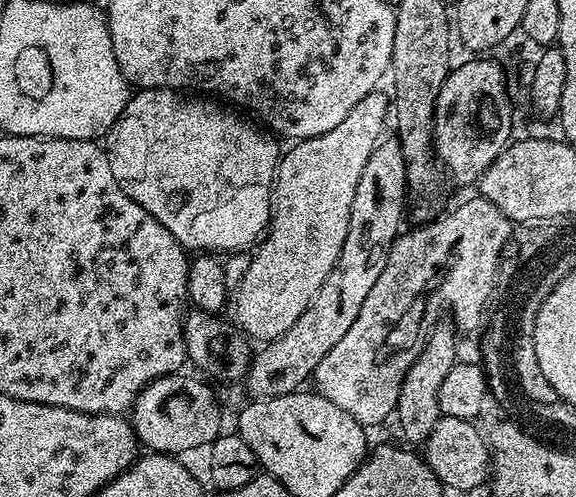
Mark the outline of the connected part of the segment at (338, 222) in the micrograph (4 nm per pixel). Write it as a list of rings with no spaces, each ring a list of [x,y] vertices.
[[[369,93],[332,131],[291,144],[291,149],[281,154],[268,232],[261,242],[262,250],[253,254],[252,267],[236,290],[237,324],[247,338],[269,343],[283,337],[304,315],[316,291],[320,291],[320,283],[328,279],[328,271],[336,267],[344,235],[348,235],[356,183],[360,183],[368,155],[387,132],[391,113],[392,101],[387,94]]]

